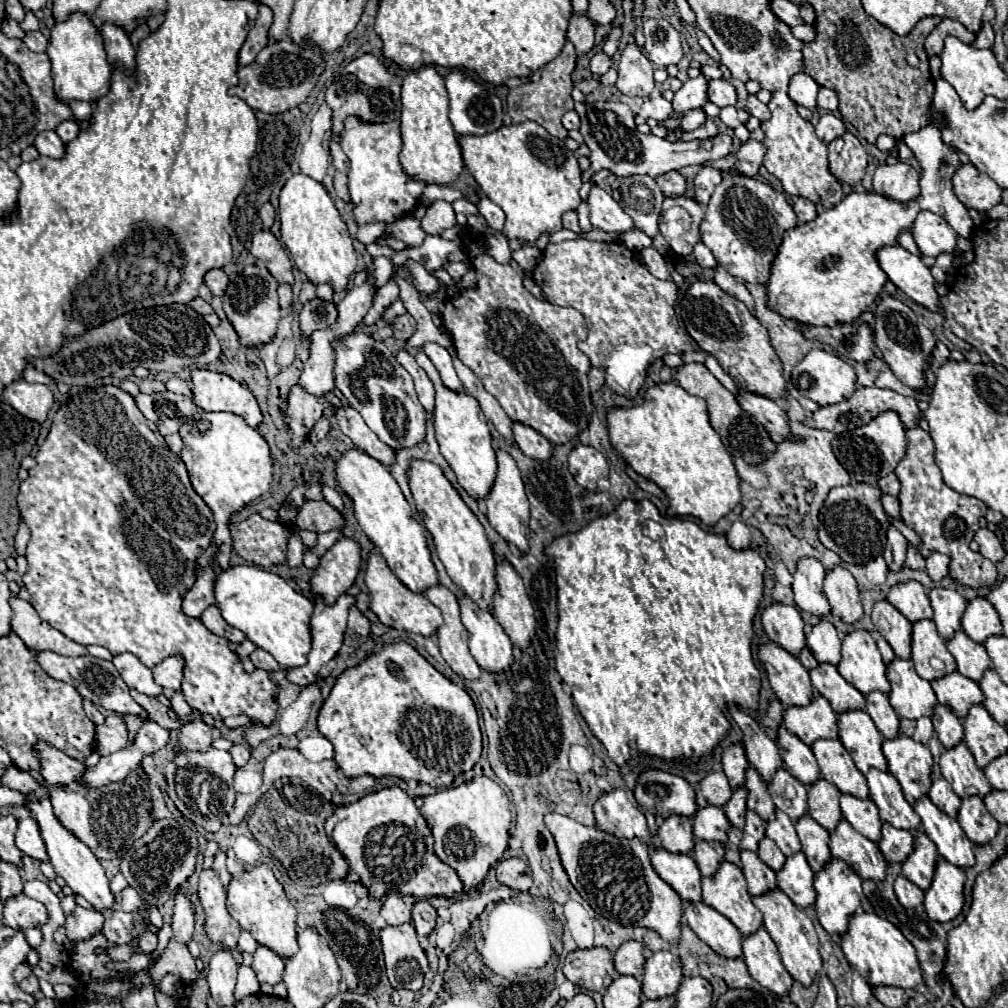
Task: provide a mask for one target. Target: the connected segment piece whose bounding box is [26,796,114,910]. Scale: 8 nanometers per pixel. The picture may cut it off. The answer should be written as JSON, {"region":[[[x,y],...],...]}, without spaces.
{"region":[[[42,796],[40,800],[26,804],[26,808],[32,812],[32,816],[40,826],[40,834],[46,844],[46,852],[50,856],[50,864],[54,866],[54,872],[66,880],[66,884],[74,890],[74,894],[84,896],[96,910],[110,910],[114,906],[114,896],[108,888],[108,878],[104,874],[104,868],[100,866],[92,850],[84,842],[80,842],[76,836],[72,836],[72,832],[68,832],[68,828],[64,828],[60,820],[56,820],[48,796]]]}

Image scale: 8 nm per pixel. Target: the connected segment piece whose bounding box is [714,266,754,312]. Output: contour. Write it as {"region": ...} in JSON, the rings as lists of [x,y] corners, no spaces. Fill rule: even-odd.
{"region":[[[716,266],[714,268],[714,282],[724,290],[724,292],[728,292],[730,296],[734,296],[734,298],[738,298],[738,300],[742,300],[746,306],[748,306],[748,310],[750,312],[754,312],[754,300],[752,300],[752,296],[750,296],[750,292],[748,292],[748,288],[744,286],[744,282],[740,282],[740,280],[736,280],[734,276],[728,276],[728,270],[726,268],[720,268],[720,266]]]}

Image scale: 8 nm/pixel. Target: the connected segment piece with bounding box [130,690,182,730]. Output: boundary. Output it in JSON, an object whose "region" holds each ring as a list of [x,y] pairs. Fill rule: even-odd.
{"region":[[[132,690],[130,694],[132,694],[132,698],[148,712],[148,716],[150,716],[154,722],[162,724],[166,730],[174,730],[174,728],[180,728],[180,726],[182,726],[180,720],[174,722],[174,720],[168,716],[168,708],[166,708],[158,698],[154,698],[154,696],[144,696],[144,694],[136,692],[136,690]]]}

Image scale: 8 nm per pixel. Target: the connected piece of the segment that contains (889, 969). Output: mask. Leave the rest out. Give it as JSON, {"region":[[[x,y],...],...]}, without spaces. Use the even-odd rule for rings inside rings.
{"region":[[[868,912],[852,914],[848,920],[848,930],[840,936],[840,948],[844,950],[850,966],[854,966],[872,986],[886,984],[898,988],[914,988],[922,984],[922,970],[914,946],[892,922],[876,914]]]}

